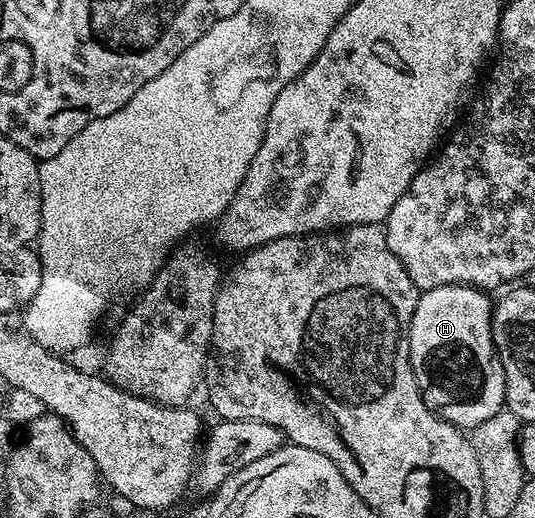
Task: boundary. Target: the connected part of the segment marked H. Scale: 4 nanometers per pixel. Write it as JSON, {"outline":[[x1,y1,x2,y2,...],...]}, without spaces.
{"outline":[[448,284,438,288,424,289,418,295,415,314,411,318,409,327,409,365,413,367,413,373,417,376,417,384,421,388,423,402,436,410,444,420,462,430,472,430,479,426,479,422,487,422,487,418,491,418,491,414,502,411,505,404,505,375,493,345,493,304,485,296,488,295,482,289,473,288,470,284]]}

